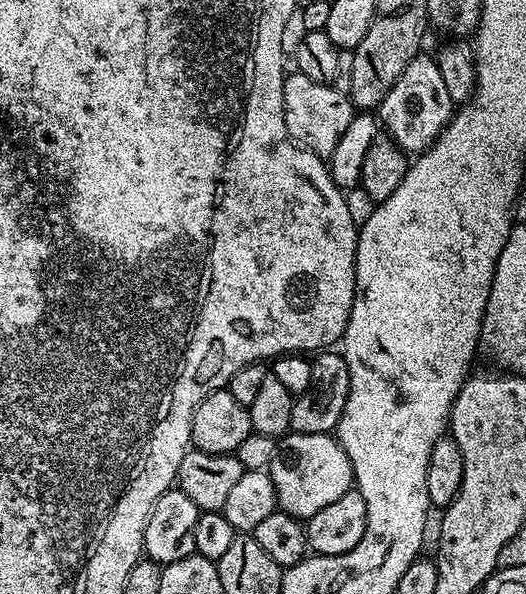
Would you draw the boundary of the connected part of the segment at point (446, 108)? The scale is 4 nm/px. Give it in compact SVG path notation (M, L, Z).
M431 55L415 56L398 74L398 82L390 86L390 94L380 103L378 120L383 131L392 137L399 148L409 154L424 152L442 134L449 120L452 119L454 101L446 91L446 82L442 82L442 70L438 70Z

